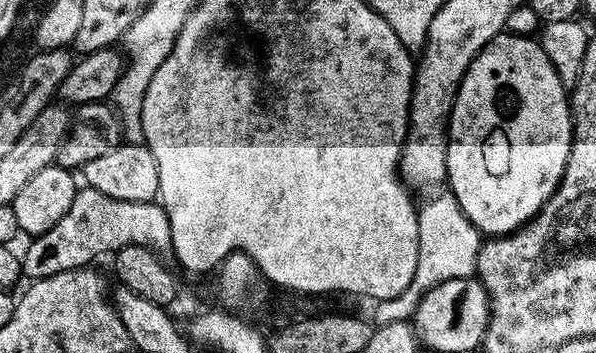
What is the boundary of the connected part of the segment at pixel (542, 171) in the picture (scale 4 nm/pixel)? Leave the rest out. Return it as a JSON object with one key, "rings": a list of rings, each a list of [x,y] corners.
{"rings":[[[508,30],[501,32],[473,59],[471,66],[461,79],[461,85],[457,91],[457,97],[453,103],[453,113],[449,116],[449,145],[447,146],[447,188],[455,194],[455,198],[463,205],[463,214],[471,218],[475,226],[486,237],[506,236],[507,233],[522,228],[531,217],[536,214],[551,198],[551,194],[559,186],[563,178],[563,170],[567,166],[567,158],[571,154],[571,142],[573,141],[573,113],[571,111],[571,100],[567,90],[543,46],[533,36],[517,36]]]}

